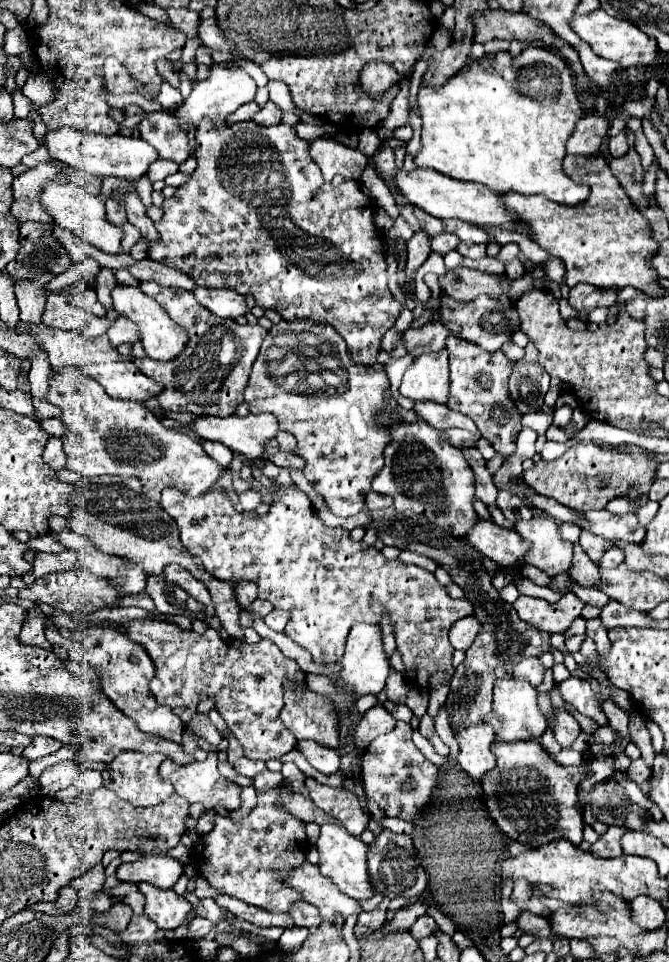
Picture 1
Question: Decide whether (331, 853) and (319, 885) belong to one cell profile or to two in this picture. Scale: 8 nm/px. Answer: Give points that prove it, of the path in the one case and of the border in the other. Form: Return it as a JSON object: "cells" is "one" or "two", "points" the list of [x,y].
{"cells":"two","points":[[318,865],[319,871],[326,878],[329,878],[338,887],[340,892],[358,901]]}

